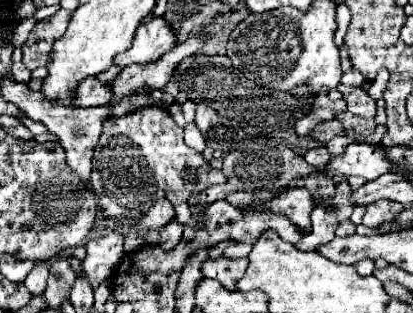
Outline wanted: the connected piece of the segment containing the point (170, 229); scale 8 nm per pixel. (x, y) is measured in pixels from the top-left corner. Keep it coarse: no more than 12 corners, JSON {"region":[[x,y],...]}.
{"region":[[177,220],[161,228],[159,246],[173,250],[183,234]]}

